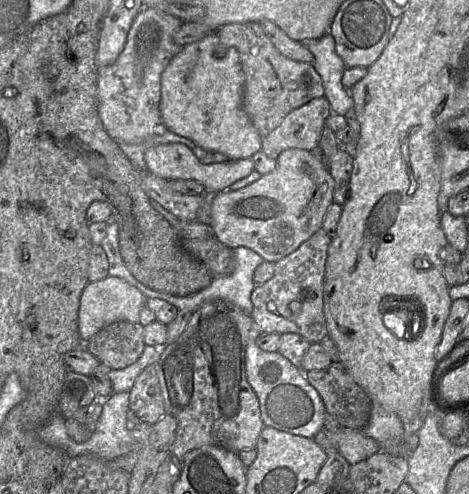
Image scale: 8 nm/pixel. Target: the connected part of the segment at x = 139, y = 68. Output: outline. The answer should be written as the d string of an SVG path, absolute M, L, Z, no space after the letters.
M142 8L129 29L125 46L116 61L98 67L98 112L106 131L119 144L141 143L147 137L167 130L160 112L161 76L171 59L182 49L175 42L175 35L183 23L180 18L155 8Z

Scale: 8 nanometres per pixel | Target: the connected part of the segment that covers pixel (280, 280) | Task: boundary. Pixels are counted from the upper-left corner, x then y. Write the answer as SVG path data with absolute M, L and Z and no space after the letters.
M320 229L294 252L275 262L273 277L251 293L251 317L263 334L295 333L311 344L328 336L324 316L324 275L331 239Z

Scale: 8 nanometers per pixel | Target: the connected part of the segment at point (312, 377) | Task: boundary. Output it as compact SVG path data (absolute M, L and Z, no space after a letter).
M332 363L325 370L304 373L309 384L319 393L327 414L340 427L363 430L367 426L372 403L364 390L353 380L341 363Z

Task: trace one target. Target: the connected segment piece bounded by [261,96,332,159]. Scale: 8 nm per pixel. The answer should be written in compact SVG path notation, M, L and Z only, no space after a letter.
M318 97L286 115L281 124L261 140L261 151L277 159L284 150L313 151L332 110L328 100Z

